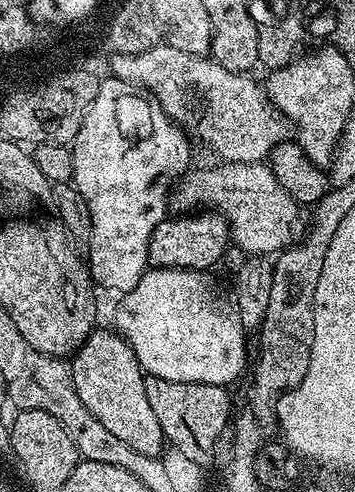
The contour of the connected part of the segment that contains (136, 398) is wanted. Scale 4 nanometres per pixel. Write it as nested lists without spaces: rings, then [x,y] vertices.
[[[95,329],[70,360],[73,385],[77,397],[85,401],[85,409],[109,429],[125,445],[145,453],[145,457],[160,458],[165,440],[161,424],[145,397],[145,372],[133,349],[115,329]]]

